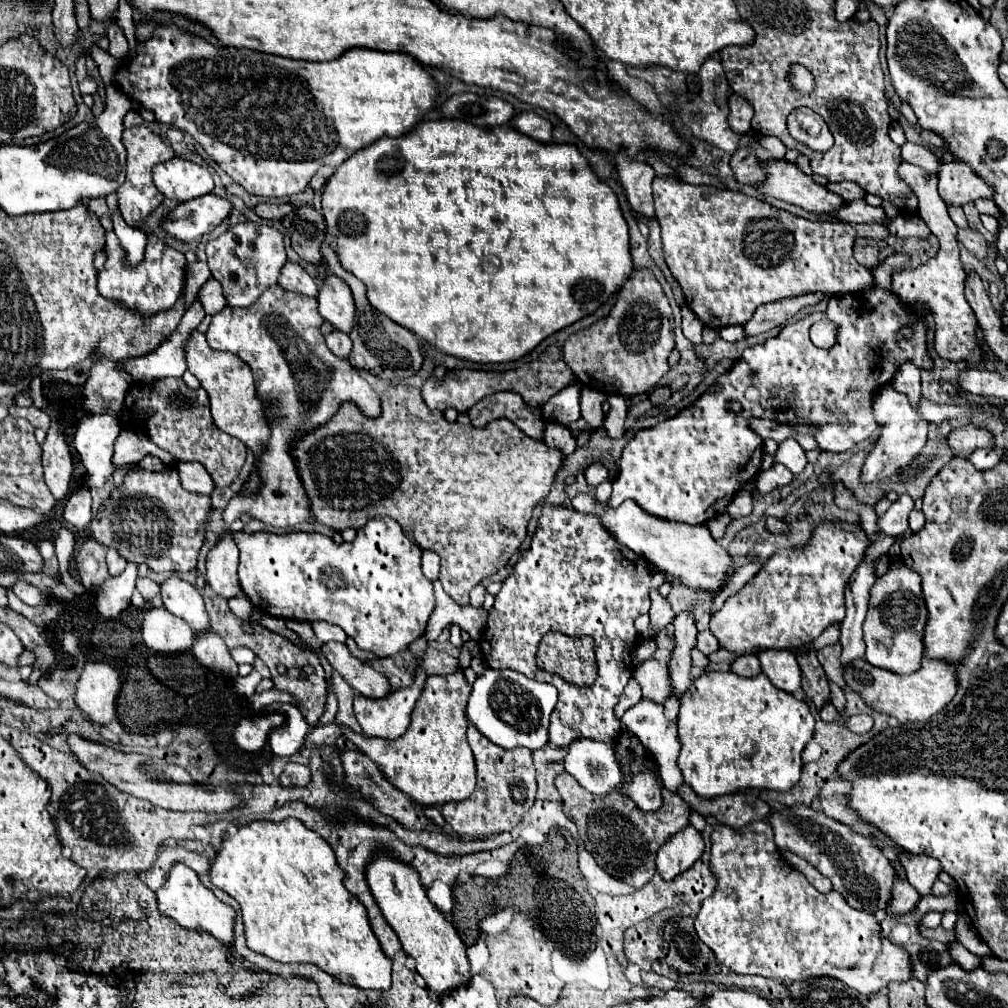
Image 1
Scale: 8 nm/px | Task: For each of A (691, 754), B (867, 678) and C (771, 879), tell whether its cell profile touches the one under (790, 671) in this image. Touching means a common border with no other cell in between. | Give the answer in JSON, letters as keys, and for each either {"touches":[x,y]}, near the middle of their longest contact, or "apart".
{"A":{"touches":[775,685]},"B":"apart","C":"apart"}

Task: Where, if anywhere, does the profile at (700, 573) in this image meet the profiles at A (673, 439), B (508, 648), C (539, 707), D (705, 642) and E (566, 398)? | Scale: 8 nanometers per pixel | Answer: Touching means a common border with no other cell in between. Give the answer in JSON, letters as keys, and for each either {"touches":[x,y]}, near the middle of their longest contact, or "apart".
{"A":{"touches":[652,514]},"B":{"touches":[610,534]},"C":"apart","D":"apart","E":"apart"}

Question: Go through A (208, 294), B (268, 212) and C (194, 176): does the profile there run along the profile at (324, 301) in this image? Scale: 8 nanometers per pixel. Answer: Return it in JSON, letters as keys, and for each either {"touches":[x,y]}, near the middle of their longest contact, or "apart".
{"A":"apart","B":"apart","C":"apart"}

